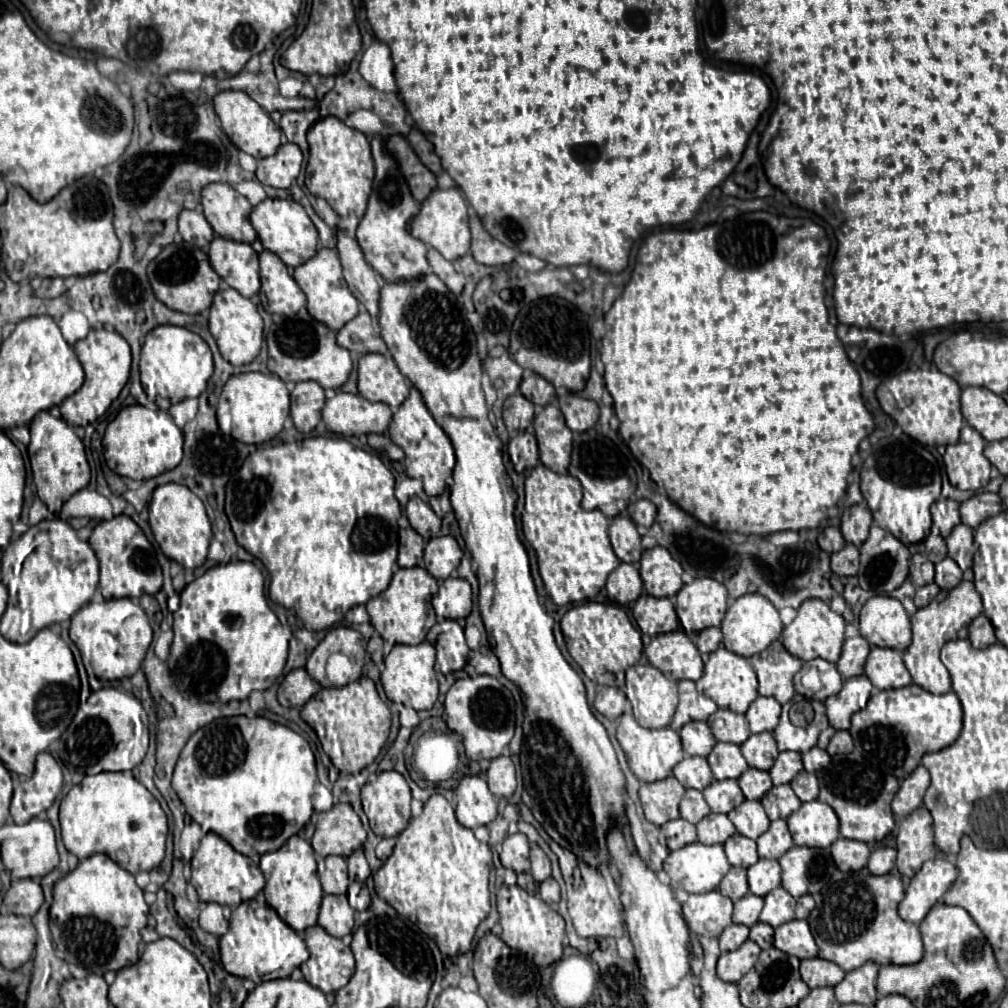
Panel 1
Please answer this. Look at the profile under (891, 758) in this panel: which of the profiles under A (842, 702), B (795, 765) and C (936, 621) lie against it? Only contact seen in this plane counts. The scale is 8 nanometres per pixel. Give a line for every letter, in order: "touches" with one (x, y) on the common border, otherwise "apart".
A: touches (860, 710)
B: apart
C: touches (930, 691)

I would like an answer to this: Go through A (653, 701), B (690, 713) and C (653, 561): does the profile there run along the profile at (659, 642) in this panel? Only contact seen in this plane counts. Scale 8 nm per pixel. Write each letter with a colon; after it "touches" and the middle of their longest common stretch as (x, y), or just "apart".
A: touches (661, 671)
B: touches (687, 679)
C: apart

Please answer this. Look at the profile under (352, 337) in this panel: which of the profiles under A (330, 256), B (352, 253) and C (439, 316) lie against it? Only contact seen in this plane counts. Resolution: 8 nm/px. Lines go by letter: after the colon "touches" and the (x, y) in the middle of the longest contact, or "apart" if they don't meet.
A: touches (349, 321)
B: touches (369, 313)
C: touches (381, 337)

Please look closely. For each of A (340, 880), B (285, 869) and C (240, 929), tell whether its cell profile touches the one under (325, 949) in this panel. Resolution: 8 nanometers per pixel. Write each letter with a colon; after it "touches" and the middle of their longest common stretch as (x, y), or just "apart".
A: apart
B: touches (309, 927)
C: touches (306, 943)

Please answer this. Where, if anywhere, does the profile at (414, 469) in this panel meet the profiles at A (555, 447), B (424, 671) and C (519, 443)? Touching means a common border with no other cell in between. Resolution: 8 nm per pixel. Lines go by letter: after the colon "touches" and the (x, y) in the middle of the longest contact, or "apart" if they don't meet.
A: apart
B: apart
C: apart

